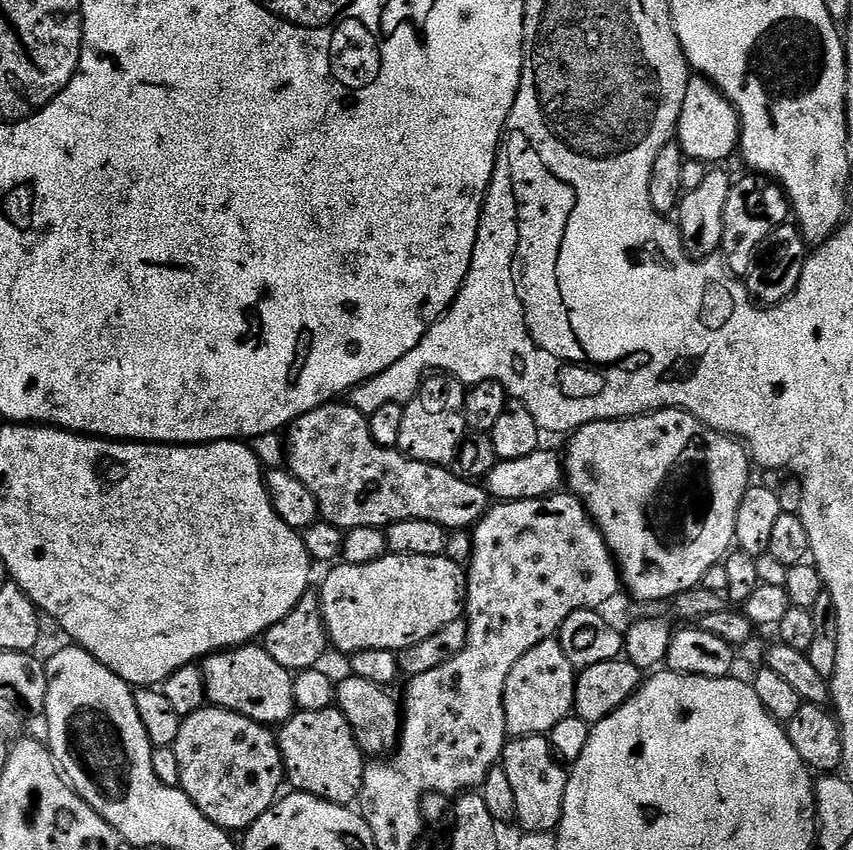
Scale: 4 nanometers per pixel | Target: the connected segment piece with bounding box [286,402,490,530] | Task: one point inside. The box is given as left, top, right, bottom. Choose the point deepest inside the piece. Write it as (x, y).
(356, 483)

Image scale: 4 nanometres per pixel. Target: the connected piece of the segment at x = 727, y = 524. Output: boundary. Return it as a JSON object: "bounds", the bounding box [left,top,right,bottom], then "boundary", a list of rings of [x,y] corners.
{"bounds":[562,408,750,601],"boundary":[[[661,408],[655,412],[646,412],[642,416],[630,416],[627,420],[599,420],[583,424],[571,433],[569,440],[572,441],[568,444],[568,453],[563,453],[562,456],[567,491],[584,505],[584,509],[592,518],[592,523],[608,543],[608,549],[612,552],[612,559],[616,562],[623,587],[626,592],[628,588],[629,594],[634,599],[671,601],[686,590],[701,587],[706,578],[706,570],[721,563],[728,553],[733,551],[738,506],[742,506],[742,498],[750,487],[750,480],[748,480],[750,457],[739,440],[723,436],[721,432],[715,432],[713,428],[708,428],[701,420],[680,408]]]}

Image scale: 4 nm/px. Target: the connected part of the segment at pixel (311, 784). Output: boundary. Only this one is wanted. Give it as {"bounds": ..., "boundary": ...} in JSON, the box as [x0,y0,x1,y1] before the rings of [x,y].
{"bounds":[278,708,366,806],"boundary":[[[339,708],[297,711],[279,729],[278,739],[284,774],[295,791],[345,806],[359,801],[366,757]]]}

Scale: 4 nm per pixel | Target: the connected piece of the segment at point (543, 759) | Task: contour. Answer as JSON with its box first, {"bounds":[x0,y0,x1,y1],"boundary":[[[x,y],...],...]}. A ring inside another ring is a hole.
{"bounds":[502,735,568,833],"boundary":[[[547,735],[517,736],[509,739],[504,746],[502,766],[506,770],[506,782],[510,782],[514,798],[515,823],[520,823],[524,832],[555,833],[564,813],[568,772],[565,765],[554,755]]]}

